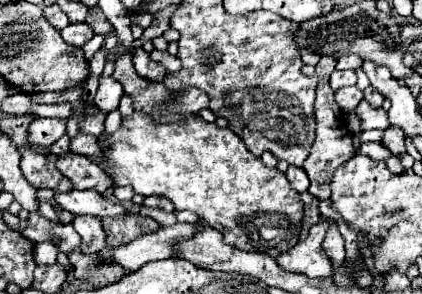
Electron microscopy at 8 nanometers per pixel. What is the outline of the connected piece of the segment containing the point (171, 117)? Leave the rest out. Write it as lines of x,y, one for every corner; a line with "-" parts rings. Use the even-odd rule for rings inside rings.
122,51
122,55
116,59
116,67
114,67
112,77
116,81
120,81
124,91
132,97
136,111
152,113
154,117
162,117
162,121
178,121
180,115
192,115
192,113
198,113
200,109
208,107
208,95
202,89
182,87
178,91
170,91
170,89
166,89
164,83
154,83
154,81
140,77
132,65
132,55
128,51

